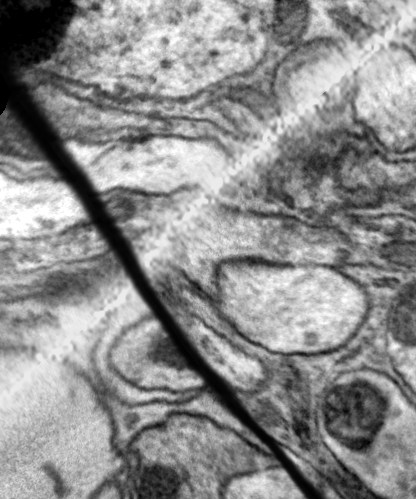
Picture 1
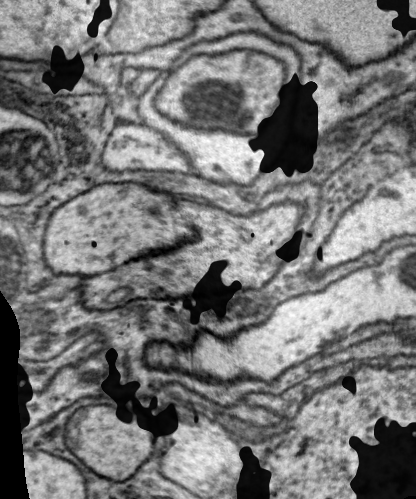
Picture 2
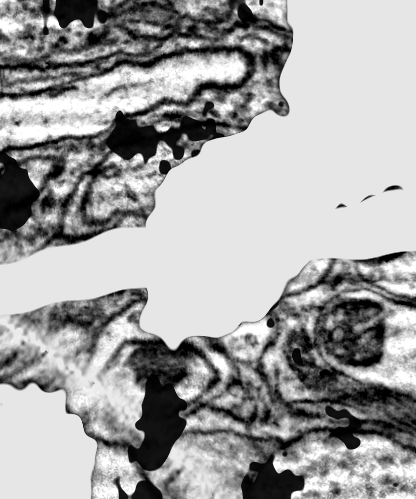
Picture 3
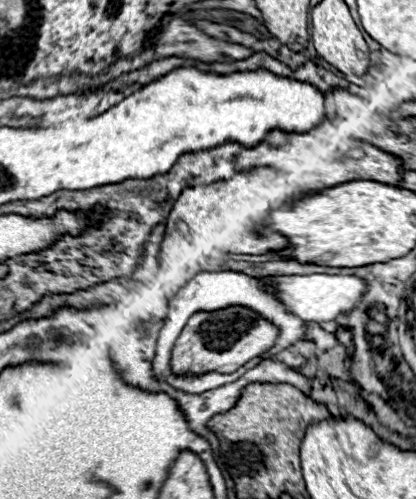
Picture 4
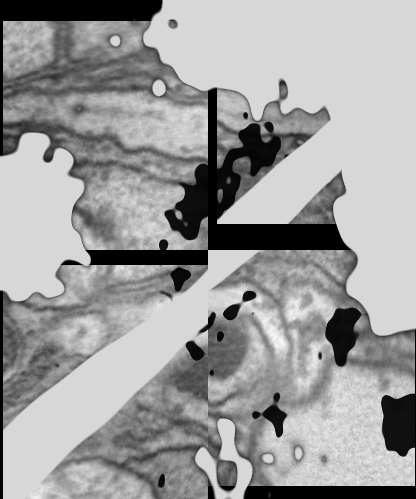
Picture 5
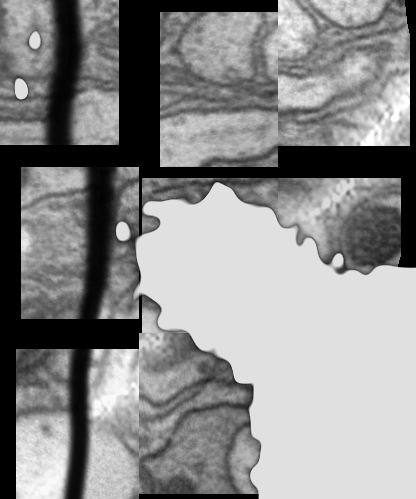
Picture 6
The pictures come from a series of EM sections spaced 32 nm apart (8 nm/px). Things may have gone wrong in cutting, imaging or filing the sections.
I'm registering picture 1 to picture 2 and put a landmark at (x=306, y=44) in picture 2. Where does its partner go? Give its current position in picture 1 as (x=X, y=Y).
(x=85, y=369)

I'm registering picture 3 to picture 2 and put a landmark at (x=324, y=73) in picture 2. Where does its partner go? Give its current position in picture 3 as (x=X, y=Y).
(x=80, y=406)

